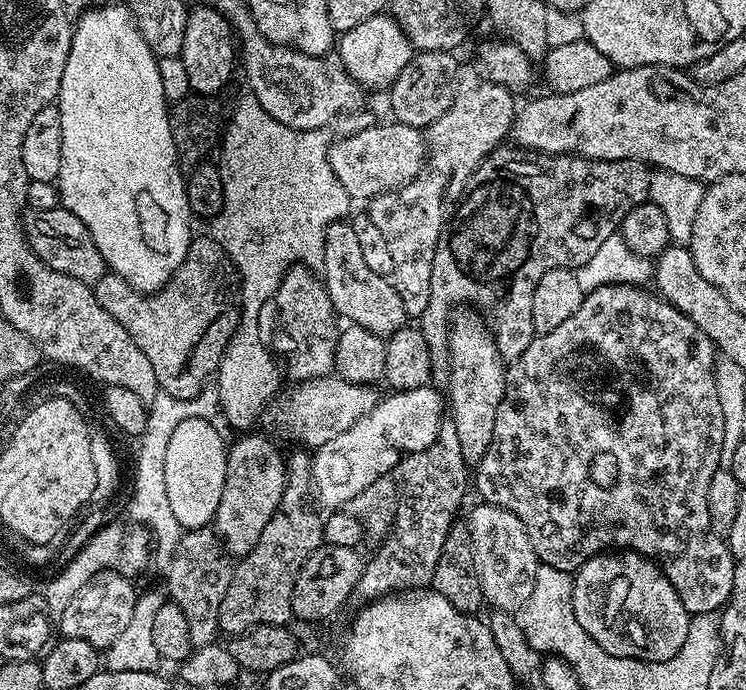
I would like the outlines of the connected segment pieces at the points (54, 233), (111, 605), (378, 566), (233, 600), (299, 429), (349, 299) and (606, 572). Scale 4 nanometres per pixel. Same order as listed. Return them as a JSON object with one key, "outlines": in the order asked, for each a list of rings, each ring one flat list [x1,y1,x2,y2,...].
{"outlines":[[[62,206,54,210,34,210,28,208,23,213,24,236,28,245,50,266,50,270,58,270,58,274,66,274,70,278,78,278,78,282,94,286,98,278,102,278,106,271,106,265,98,246,94,246,94,238,86,226,73,212]],[[104,569,95,578,84,583,81,590,70,598,70,606,58,618,58,632,61,637,69,640,85,640,97,650,106,650,126,630,130,618,134,615,134,606,138,595,129,577,122,576,116,571]],[[450,418,443,420,434,442,430,442,426,450,407,453,390,475,396,483,396,520,392,523,390,535,377,547,381,548,372,557,367,557,364,573,362,578,358,578,354,593,355,599,360,599,360,602,379,600,397,590,424,590,431,585,434,570,438,570,438,558,442,558,442,550,446,546,446,534,450,534,452,525,457,523,456,511,464,500,464,491,470,488,470,466,462,458,462,445,458,443,454,422]],[[299,451,287,457,284,497,270,522,266,522,262,538,258,538,252,552,235,561,230,587,226,590,226,598,222,598,222,608,218,610,221,633,245,632,263,624,287,625,293,619,294,582,305,562,324,544,321,513,304,501,307,496,309,499,312,488,312,462,307,451]],[[335,374,331,376,316,376,313,380,301,380,292,389,283,396,277,395,275,399,267,405,266,413,272,419,272,424,280,432,285,432,292,440,301,440,303,447,308,450,315,450,326,446,326,442,330,442,330,438,338,438,338,434,342,434,346,430,350,430,350,426,354,426,354,422,358,422,358,418,362,418,366,414,370,414,370,410,374,410,378,399,377,389,371,384,355,384,349,380,343,380,342,377]],[[347,219,334,221,326,230,320,264,322,269,324,268,322,279,324,288,330,294,330,302,343,319,345,316,345,321,348,324,366,326,366,330,385,338,394,335,398,329,405,327,409,317,402,306,402,298,398,294,395,284,389,277,374,274,374,270,370,270,370,266,366,266,362,250,358,246,358,238,354,234,354,226]],[[612,550,591,556,577,568,572,582,572,605,574,618,578,618,582,630,586,630,586,634,606,650,606,654,662,662,674,658,674,654,682,650,682,642,686,642,690,613,686,606,682,606,682,598,654,561,631,550]]]}

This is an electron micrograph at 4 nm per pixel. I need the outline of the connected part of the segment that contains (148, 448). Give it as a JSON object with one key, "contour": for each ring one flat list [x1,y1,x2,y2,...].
{"contour":[[205,386,194,398,188,400,174,398,170,394,157,391,156,396,149,401,148,405,146,430,133,441,133,492,128,502,128,512,133,523,148,529,153,538,155,555,157,552,162,560,168,560,176,551,182,529,167,497,165,474,167,443,170,442,175,427,188,418,201,417,203,420,212,420,220,411,220,399,215,387]]}

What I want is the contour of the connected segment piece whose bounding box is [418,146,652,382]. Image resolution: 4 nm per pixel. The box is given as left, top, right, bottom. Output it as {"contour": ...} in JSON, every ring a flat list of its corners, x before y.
{"contour":[[497,147,496,151,491,156,487,156,474,170,474,174,468,179,467,186,464,187,463,196,460,197,454,211,449,215,444,230,438,238,438,246,434,250,434,270,430,274,430,303,426,305,426,310,422,315,418,317,418,327,420,333,426,338,426,346,430,346,432,380,436,382,443,381,448,375,448,333,450,331,450,317,453,315,452,304,464,304,460,306,477,304,481,308,479,311,482,313,483,319,490,322,500,357,506,362,516,360,522,354,522,350,526,350,526,346,530,346,530,342,537,336,534,330,533,303,534,286,538,286,538,278,542,278,542,274,555,268,575,270,581,268,586,262,590,262,590,258,594,258,594,253,598,251,598,246,602,246,602,242,606,242,606,238,617,235,618,229,623,225,630,209,637,208,639,204,649,203,648,191,650,190,652,172,649,165,640,160,585,160,583,156,569,156,567,154,520,154,524,156,516,156,517,149,508,147]]}

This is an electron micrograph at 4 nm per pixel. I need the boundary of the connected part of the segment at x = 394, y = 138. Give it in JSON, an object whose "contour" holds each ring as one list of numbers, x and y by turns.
{"contour":[[391,123,372,124,349,136,341,135,328,147,330,170,334,170,338,182,342,182,346,194,353,201,370,202,374,197,384,192,393,192,395,188,401,188,420,175,426,159,425,133,414,126]]}

